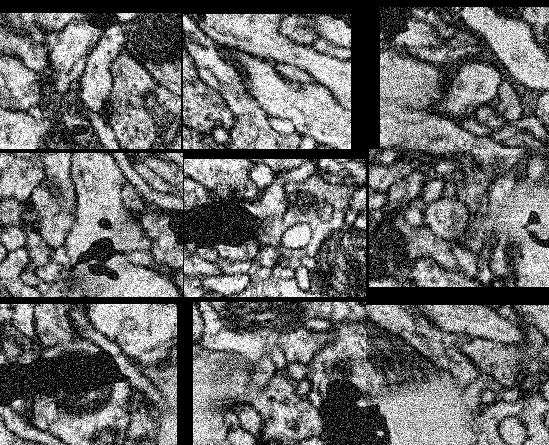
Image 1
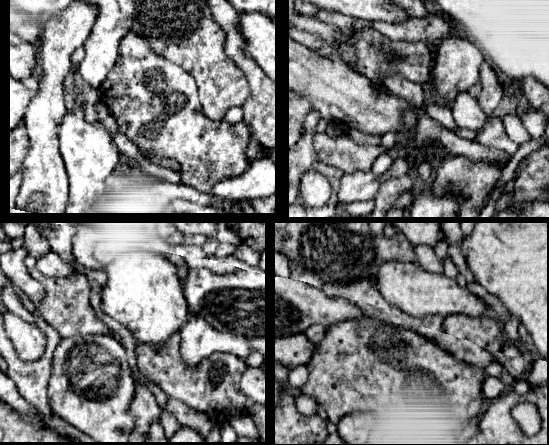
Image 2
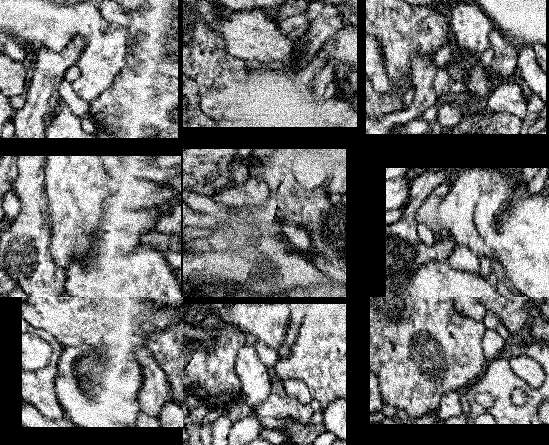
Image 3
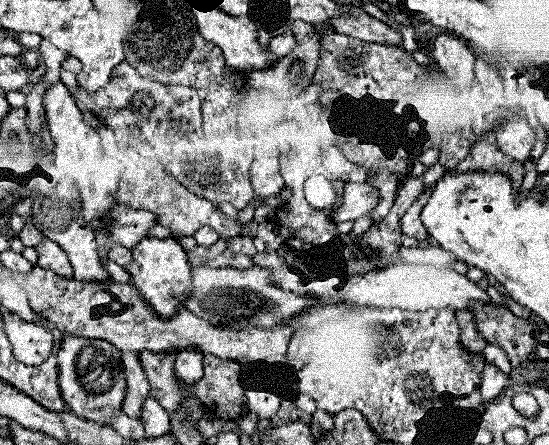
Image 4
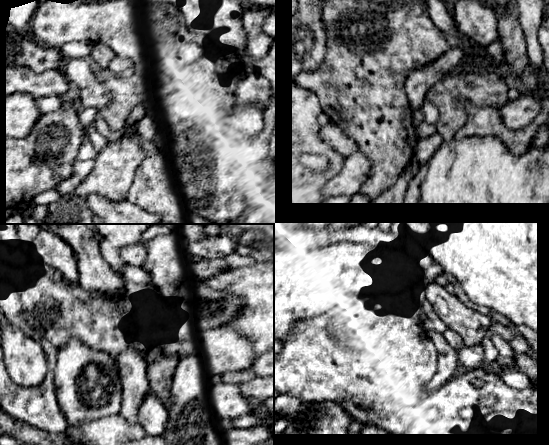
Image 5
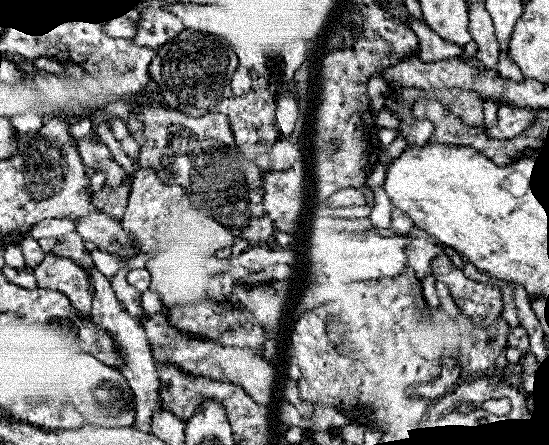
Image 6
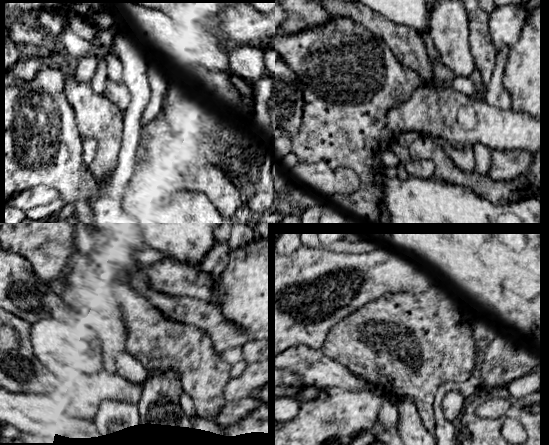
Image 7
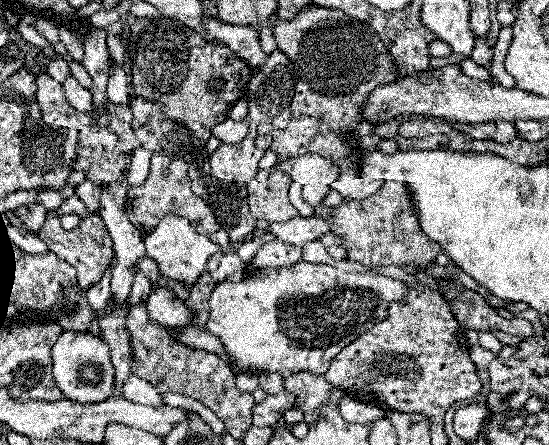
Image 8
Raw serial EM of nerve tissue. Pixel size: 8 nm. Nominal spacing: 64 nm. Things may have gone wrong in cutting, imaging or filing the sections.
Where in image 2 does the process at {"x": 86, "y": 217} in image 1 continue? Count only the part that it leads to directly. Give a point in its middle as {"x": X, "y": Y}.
{"x": 90, "y": 155}

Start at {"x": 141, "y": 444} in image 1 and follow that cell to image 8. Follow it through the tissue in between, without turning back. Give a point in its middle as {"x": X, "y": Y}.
{"x": 138, "y": 391}

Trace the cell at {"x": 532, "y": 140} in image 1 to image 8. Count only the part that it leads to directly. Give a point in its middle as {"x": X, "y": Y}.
{"x": 533, "y": 130}

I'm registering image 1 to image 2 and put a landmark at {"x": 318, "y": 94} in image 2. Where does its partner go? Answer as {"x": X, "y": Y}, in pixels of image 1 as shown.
{"x": 306, "y": 122}

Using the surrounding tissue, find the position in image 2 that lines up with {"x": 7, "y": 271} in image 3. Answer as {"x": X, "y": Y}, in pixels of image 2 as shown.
{"x": 36, "y": 231}

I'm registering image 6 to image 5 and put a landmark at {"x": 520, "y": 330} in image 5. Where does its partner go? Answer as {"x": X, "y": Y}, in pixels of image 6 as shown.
{"x": 534, "y": 312}

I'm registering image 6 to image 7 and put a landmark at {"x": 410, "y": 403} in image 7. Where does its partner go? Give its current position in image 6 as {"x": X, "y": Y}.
{"x": 383, "y": 418}

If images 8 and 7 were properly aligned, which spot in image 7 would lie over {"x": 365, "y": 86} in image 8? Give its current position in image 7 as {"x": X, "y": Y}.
{"x": 377, "y": 99}

